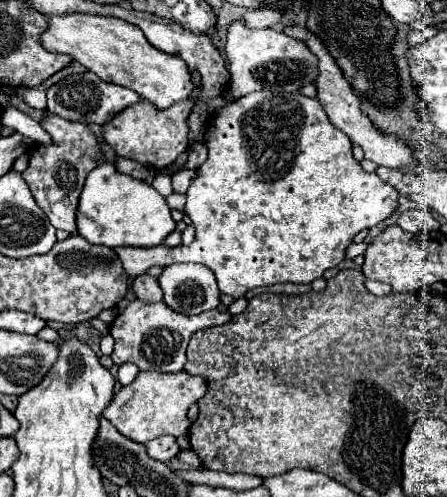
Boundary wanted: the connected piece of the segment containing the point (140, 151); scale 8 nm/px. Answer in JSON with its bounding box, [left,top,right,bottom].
[101,100,195,170]

